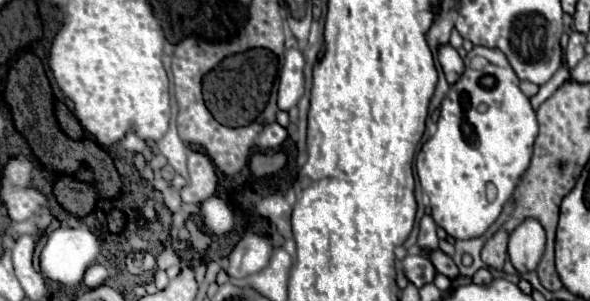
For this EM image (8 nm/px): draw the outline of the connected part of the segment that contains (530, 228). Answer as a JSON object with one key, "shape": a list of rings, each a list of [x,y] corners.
{"shape":[[[525,219],[509,239],[509,257],[519,273],[533,271],[545,251],[545,229],[537,219]]]}

